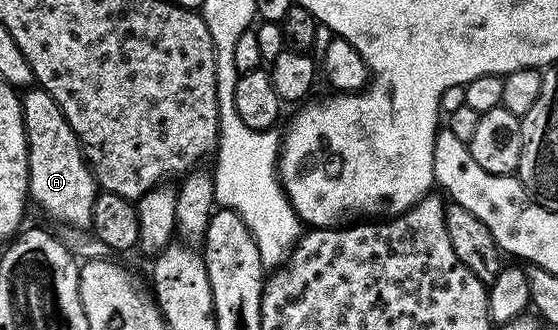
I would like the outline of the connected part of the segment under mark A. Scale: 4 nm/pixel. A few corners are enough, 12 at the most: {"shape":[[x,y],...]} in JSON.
{"shape":[[40,88],[20,100],[30,199],[75,230],[99,187],[63,108]]}

